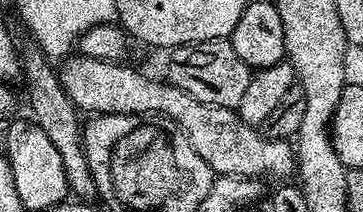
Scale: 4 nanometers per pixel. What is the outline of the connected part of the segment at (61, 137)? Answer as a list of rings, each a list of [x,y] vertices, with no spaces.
[[[31,44],[21,52],[21,74],[23,80],[27,82],[27,96],[25,92],[25,100],[31,103],[30,115],[33,117],[33,122],[37,126],[41,126],[41,130],[45,130],[45,135],[48,136],[49,142],[53,142],[53,147],[57,149],[57,154],[61,154],[61,162],[65,162],[65,178],[67,179],[68,189],[79,192],[91,192],[95,186],[93,178],[93,170],[89,170],[89,162],[83,150],[83,128],[81,127],[80,113],[77,111],[75,104],[65,94],[63,84],[59,80],[59,73],[55,66],[51,66],[47,61],[46,56],[37,45]]]

